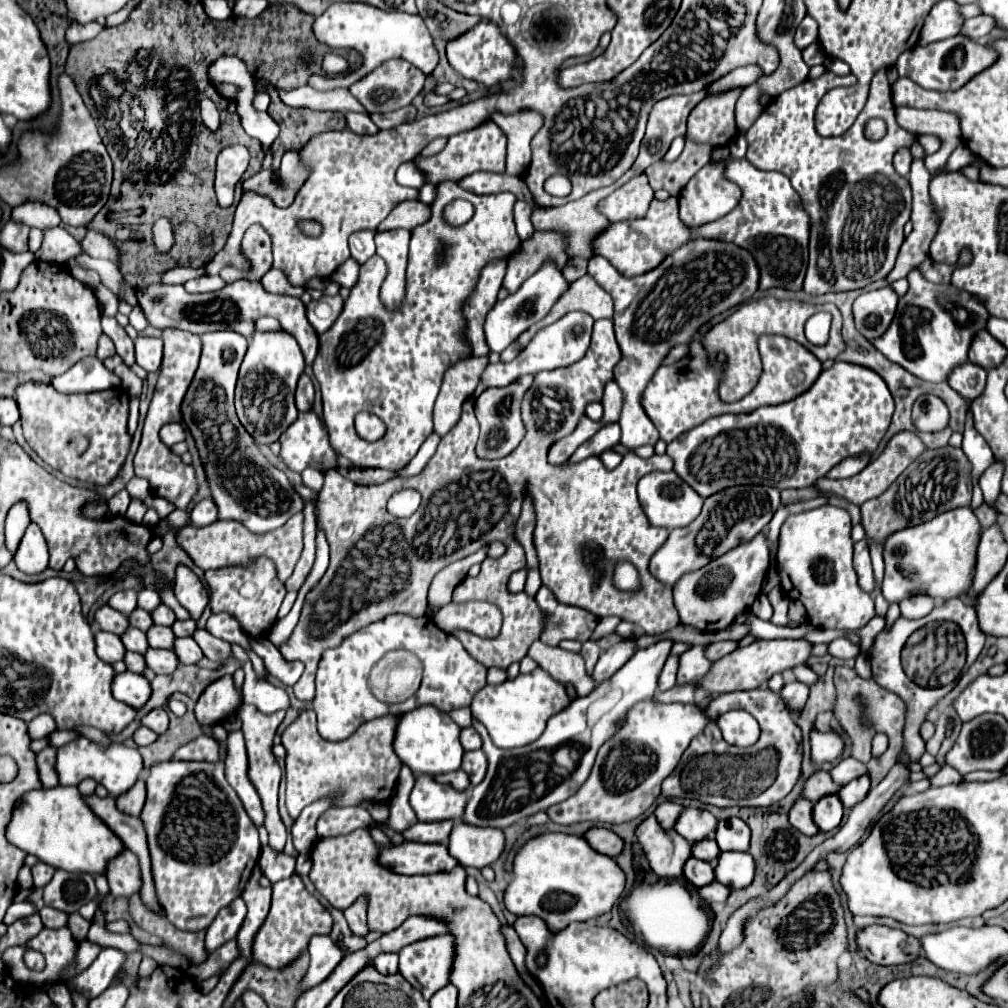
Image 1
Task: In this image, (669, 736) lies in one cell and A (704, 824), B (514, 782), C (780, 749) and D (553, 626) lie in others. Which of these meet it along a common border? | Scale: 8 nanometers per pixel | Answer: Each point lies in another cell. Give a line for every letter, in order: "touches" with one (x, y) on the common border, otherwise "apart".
A: apart
B: touches (596, 754)
C: touches (685, 749)
D: apart

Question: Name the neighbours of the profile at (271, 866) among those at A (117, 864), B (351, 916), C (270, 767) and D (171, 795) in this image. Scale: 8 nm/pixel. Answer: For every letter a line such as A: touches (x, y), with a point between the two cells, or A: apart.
A: apart
B: apart
C: touches (274, 850)
D: touches (259, 856)

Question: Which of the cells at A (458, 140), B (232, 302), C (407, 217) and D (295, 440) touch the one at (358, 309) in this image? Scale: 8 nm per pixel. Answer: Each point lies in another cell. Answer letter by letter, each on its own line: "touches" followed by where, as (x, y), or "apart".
A: touches (447, 180)
B: touches (317, 350)
C: touches (424, 220)
D: touches (328, 437)

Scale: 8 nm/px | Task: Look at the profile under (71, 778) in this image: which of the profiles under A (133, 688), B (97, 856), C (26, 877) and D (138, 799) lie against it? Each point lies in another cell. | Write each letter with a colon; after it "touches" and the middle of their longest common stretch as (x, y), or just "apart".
A: apart
B: touches (67, 786)
C: apart
D: touches (129, 788)

